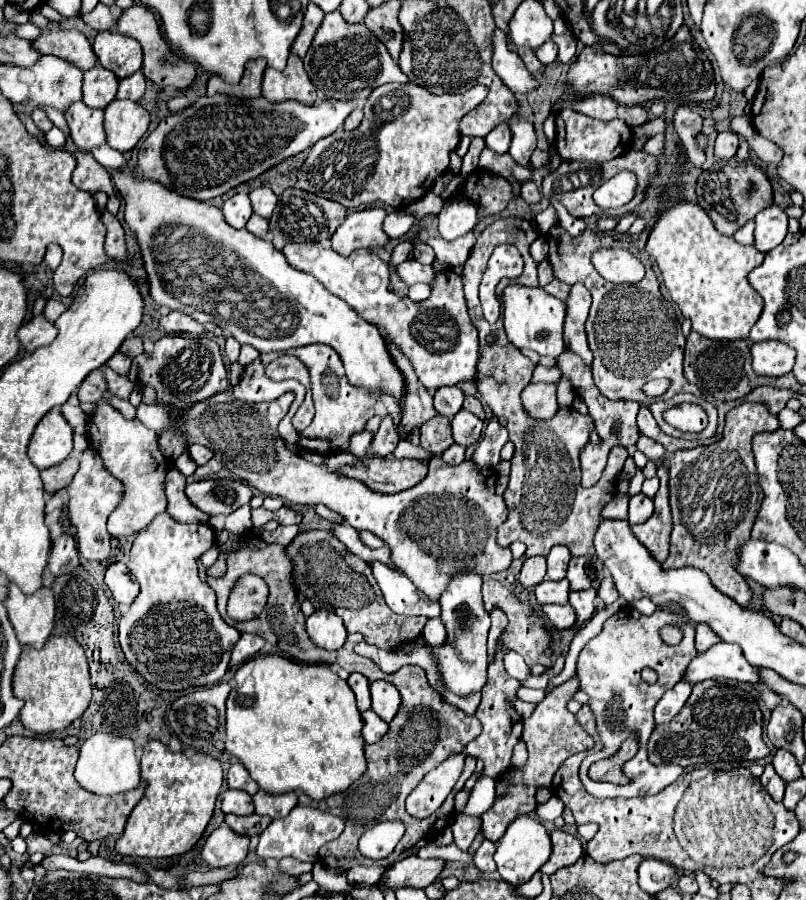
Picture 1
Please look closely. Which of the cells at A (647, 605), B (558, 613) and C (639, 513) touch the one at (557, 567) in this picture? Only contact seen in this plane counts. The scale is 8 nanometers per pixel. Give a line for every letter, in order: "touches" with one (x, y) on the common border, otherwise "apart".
A: apart
B: apart
C: apart

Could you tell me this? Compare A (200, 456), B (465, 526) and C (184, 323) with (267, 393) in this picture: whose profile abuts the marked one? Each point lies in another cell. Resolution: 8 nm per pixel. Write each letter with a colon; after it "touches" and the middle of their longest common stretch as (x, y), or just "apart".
A: apart
B: touches (257, 402)
C: apart

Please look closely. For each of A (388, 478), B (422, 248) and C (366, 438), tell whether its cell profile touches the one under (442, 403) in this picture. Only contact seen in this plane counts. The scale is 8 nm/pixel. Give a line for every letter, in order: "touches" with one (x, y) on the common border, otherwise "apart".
A: apart
B: apart
C: apart

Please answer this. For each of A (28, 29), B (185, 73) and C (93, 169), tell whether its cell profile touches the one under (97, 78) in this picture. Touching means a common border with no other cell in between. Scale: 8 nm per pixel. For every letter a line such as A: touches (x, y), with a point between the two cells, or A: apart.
A: apart
B: apart
C: apart

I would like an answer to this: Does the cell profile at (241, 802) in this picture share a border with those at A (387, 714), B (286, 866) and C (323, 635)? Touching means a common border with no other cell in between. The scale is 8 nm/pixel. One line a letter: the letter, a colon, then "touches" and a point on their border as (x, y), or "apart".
A: apart
B: apart
C: apart

